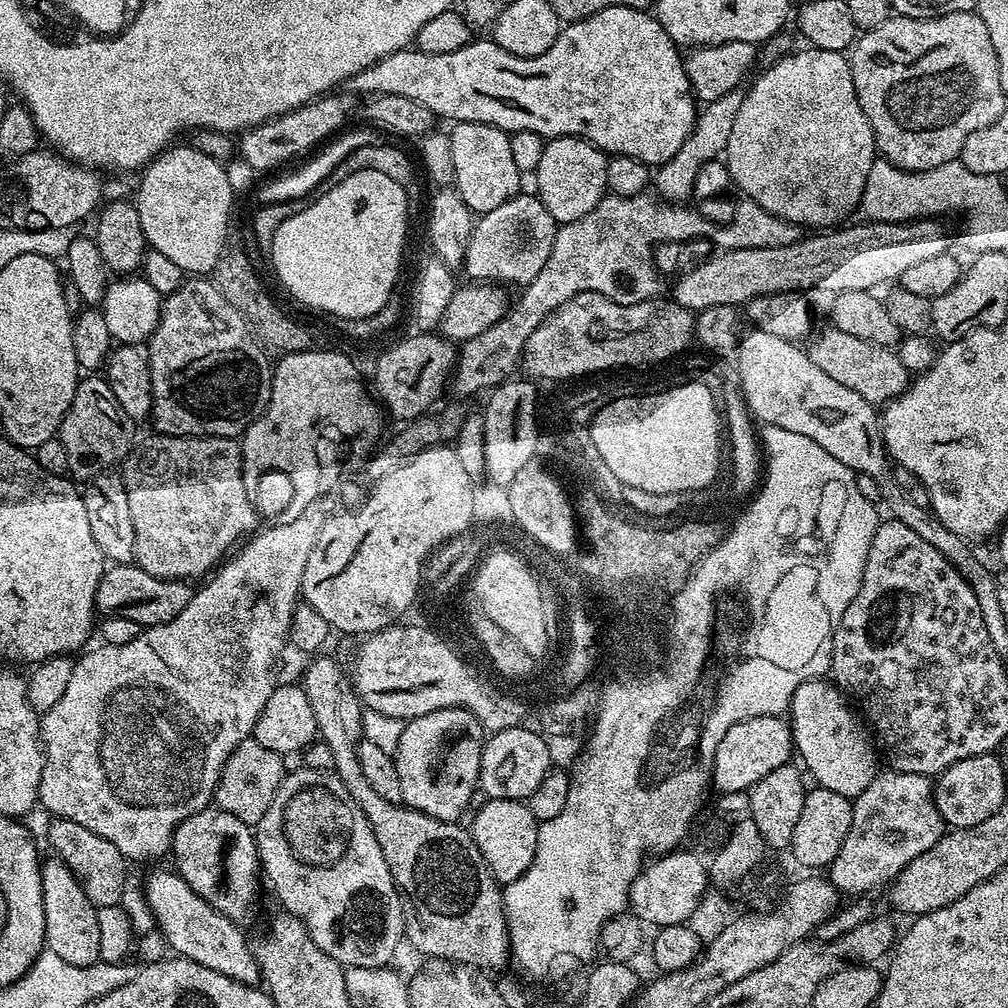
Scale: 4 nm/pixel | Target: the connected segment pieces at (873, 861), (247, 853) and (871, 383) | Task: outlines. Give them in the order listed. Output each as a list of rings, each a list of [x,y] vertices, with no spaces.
[[[884,770],[877,775],[870,786],[866,790],[862,790],[860,796],[852,800],[852,821],[850,822],[850,834],[846,834],[846,842],[842,842],[842,850],[838,850],[838,858],[834,858],[834,862],[830,865],[830,879],[837,892],[848,896],[868,896],[871,892],[887,889],[888,885],[896,879],[899,872],[903,870],[910,862],[914,862],[914,858],[918,858],[918,854],[926,854],[926,850],[930,850],[930,846],[934,846],[934,842],[938,842],[938,838],[942,838],[946,831],[944,819],[938,814],[936,809],[936,798],[934,795],[933,777],[923,776],[922,774],[906,774],[905,772],[894,772]]]
[[[206,807],[177,826],[170,856],[176,859],[174,868],[181,878],[219,913],[241,926],[248,926],[253,920],[258,910],[255,904],[260,896],[262,869],[256,834],[249,824],[221,808]]]
[[[831,326],[825,328],[820,337],[817,335],[807,345],[806,351],[825,374],[830,374],[830,378],[836,379],[841,386],[854,390],[854,394],[866,398],[866,402],[874,406],[883,406],[908,389],[910,373],[906,366],[902,366],[899,355],[892,348],[866,342],[866,338],[854,338],[854,334],[845,334]]]

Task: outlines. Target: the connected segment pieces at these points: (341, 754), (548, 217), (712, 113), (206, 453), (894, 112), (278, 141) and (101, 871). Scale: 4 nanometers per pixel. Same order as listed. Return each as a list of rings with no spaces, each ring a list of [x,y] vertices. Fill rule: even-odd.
[[[320,656],[308,664],[304,672],[302,687],[306,698],[310,698],[310,706],[316,715],[316,730],[319,739],[330,750],[334,750],[335,773],[340,781],[350,790],[350,796],[358,802],[360,809],[366,814],[370,826],[374,830],[374,838],[378,838],[378,846],[382,846],[382,854],[390,865],[390,874],[400,891],[400,899],[404,901],[404,935],[405,941],[426,958],[440,958],[457,964],[475,966],[484,972],[493,972],[511,961],[511,942],[509,940],[508,920],[505,918],[504,893],[501,885],[493,876],[484,876],[486,868],[480,868],[482,854],[472,840],[471,831],[467,827],[459,828],[456,822],[430,818],[418,810],[391,804],[380,797],[366,782],[366,774],[362,774],[362,766],[358,760],[358,746],[364,739],[364,717],[360,697],[352,687],[347,671],[340,669],[336,660],[328,656]]]
[[[524,195],[512,196],[502,202],[502,206],[483,213],[473,223],[462,265],[462,272],[468,275],[469,281],[523,286],[538,278],[538,270],[546,266],[546,258],[550,258],[558,225],[550,210],[542,206],[539,196]]]
[[[743,87],[730,90],[730,94],[722,94],[722,98],[714,98],[714,102],[704,104],[696,113],[696,121],[692,132],[682,142],[678,154],[659,165],[654,172],[654,188],[659,199],[665,202],[684,202],[689,199],[694,190],[694,180],[706,166],[706,162],[721,159],[728,151],[730,134],[734,131],[734,122],[738,118],[738,110],[742,110],[745,89]]]
[[[151,435],[144,441],[141,439],[122,464],[130,518],[134,522],[135,563],[146,570],[146,574],[154,574],[158,578],[192,582],[195,576],[207,577],[245,537],[258,528],[256,508],[246,495],[240,444],[226,436]]]
[[[975,11],[959,12],[958,14],[946,14],[933,20],[919,20],[918,18],[906,18],[905,16],[891,15],[882,26],[867,29],[857,39],[850,49],[848,65],[854,78],[854,94],[862,106],[862,114],[872,127],[872,133],[876,139],[876,151],[887,163],[899,165],[905,172],[925,172],[934,170],[934,166],[942,166],[946,162],[957,159],[962,150],[962,142],[974,134],[974,130],[982,130],[982,126],[990,126],[998,114],[1006,110],[1006,94],[1002,90],[1002,78],[998,78],[998,54],[994,54],[994,46],[990,42],[990,34],[986,30],[986,22],[976,15]]]
[[[336,94],[317,96],[310,103],[303,104],[302,107],[292,112],[275,116],[273,120],[247,129],[239,137],[238,156],[241,156],[254,171],[272,174],[279,169],[276,168],[279,164],[284,164],[287,160],[302,155],[303,152],[311,153],[319,149],[325,141],[335,137],[345,127],[343,124],[347,122],[348,115],[355,110],[356,103],[358,103],[357,97],[352,94],[332,95]]]
[[[59,818],[51,821],[48,828],[48,844],[55,855],[78,878],[82,890],[86,890],[86,898],[97,908],[114,906],[123,901],[124,883],[128,880],[129,865],[124,855],[114,846],[114,842],[106,842],[106,838],[98,838],[94,830],[86,830],[86,826],[78,826],[78,822],[70,822]]]

